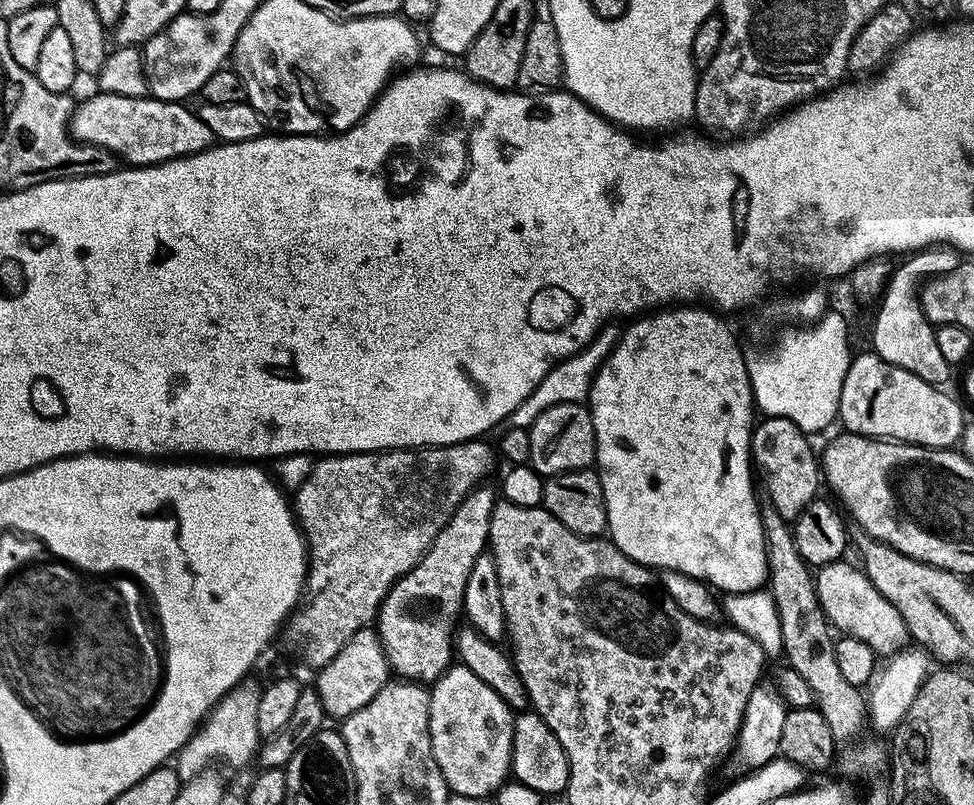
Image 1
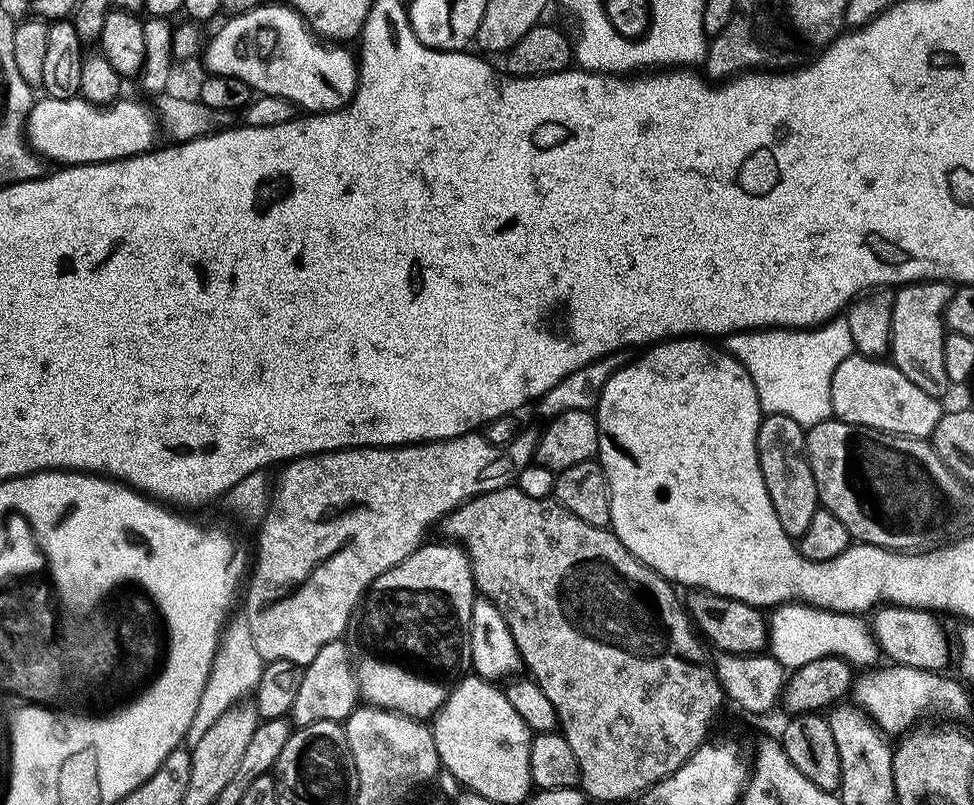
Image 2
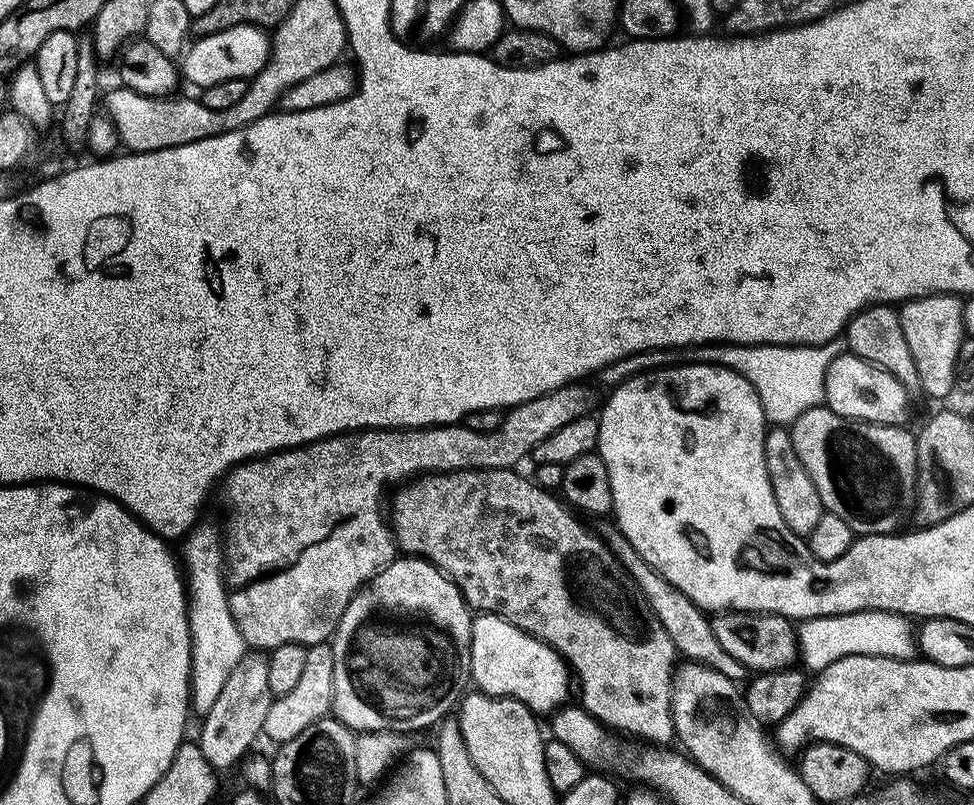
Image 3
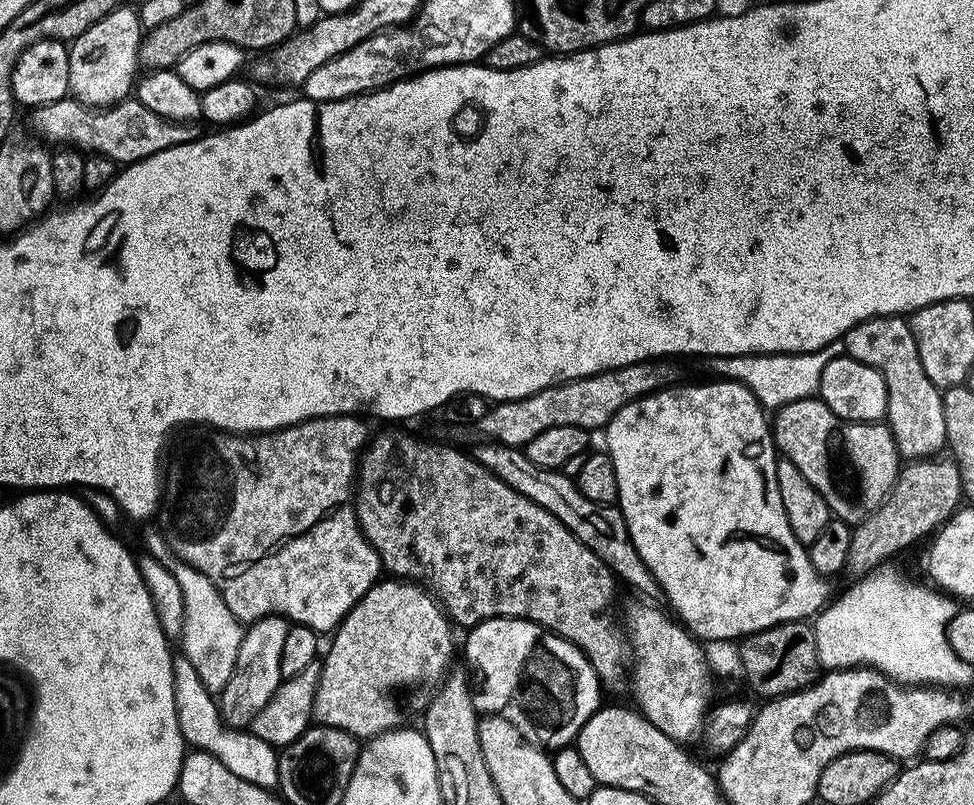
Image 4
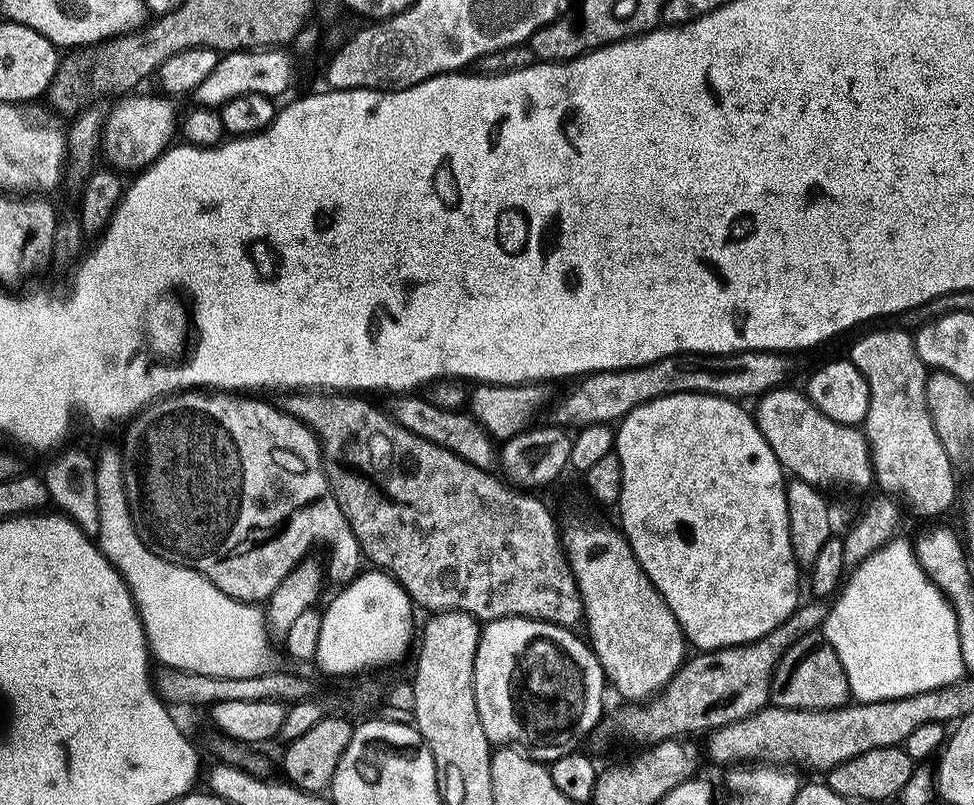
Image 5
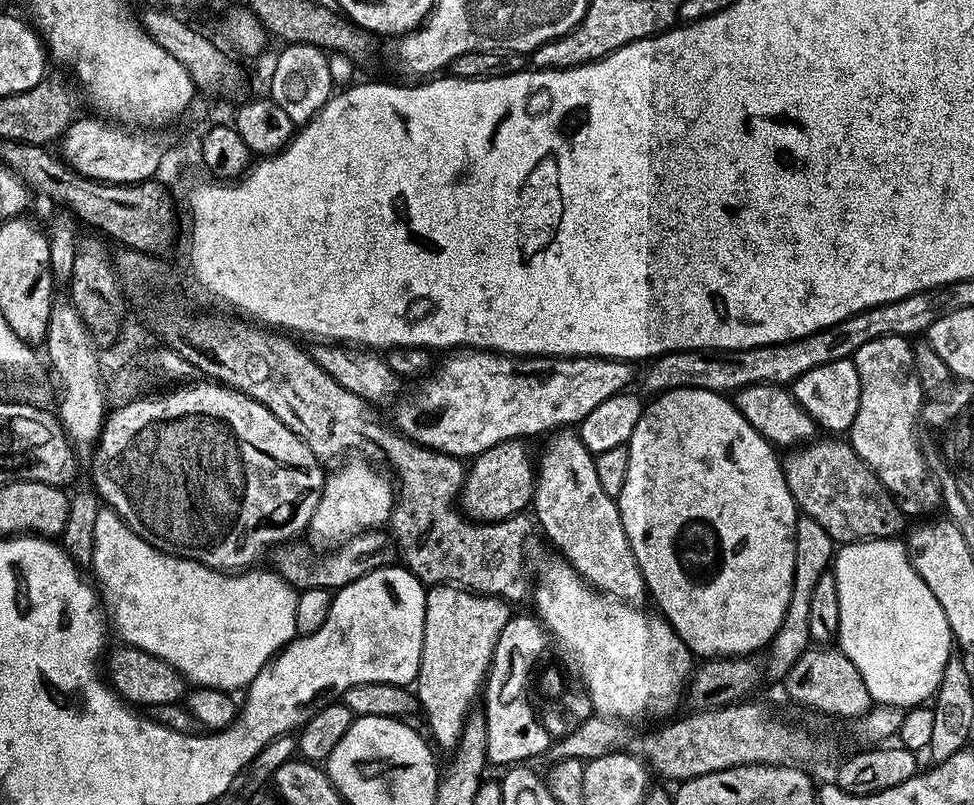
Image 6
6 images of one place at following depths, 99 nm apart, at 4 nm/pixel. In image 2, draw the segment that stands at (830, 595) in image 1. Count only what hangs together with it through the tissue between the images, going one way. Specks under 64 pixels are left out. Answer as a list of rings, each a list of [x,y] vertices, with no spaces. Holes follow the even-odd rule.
[[[884,606],[884,607],[881,607],[879,609],[879,611],[877,611],[875,613],[875,616],[876,616],[876,621],[874,621],[874,622],[871,621],[870,628],[876,637],[876,643],[877,643],[881,653],[883,653],[883,655],[885,657],[889,656],[889,658],[892,659],[889,661],[895,662],[897,665],[899,665],[899,667],[902,667],[902,668],[917,668],[918,670],[922,670],[923,672],[934,672],[937,674],[943,673],[945,671],[944,667],[946,667],[947,664],[951,662],[951,660],[953,663],[953,660],[954,660],[953,641],[952,641],[952,644],[950,641],[948,641],[948,636],[946,633],[944,633],[943,626],[940,625],[938,621],[936,621],[939,619],[937,619],[937,617],[935,615],[933,615],[933,613],[931,611],[921,610],[919,608],[897,608],[895,606]]]

